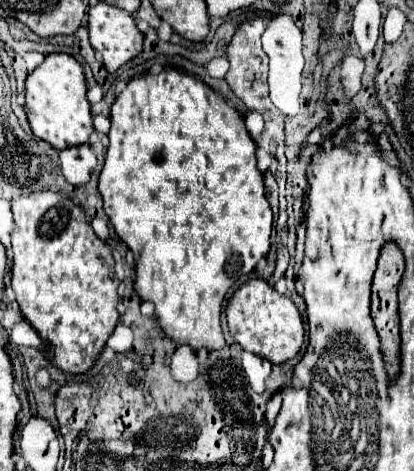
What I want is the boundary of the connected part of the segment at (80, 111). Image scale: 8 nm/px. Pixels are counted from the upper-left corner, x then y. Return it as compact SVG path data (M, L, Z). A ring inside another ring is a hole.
M63 52L49 54L25 80L25 114L31 132L47 140L53 148L63 150L69 146L87 144L93 134L93 116L87 102L87 84L81 64Z

